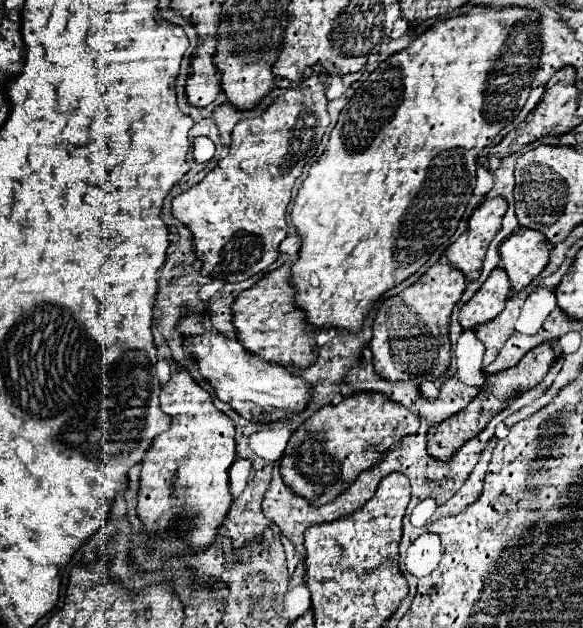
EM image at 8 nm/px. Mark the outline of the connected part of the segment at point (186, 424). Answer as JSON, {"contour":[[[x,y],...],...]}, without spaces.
{"contour":[[[184,366],[178,368],[166,386],[162,386],[160,404],[174,420],[170,430],[156,436],[146,450],[140,472],[138,516],[146,534],[158,534],[164,532],[174,518],[182,516],[180,512],[188,512],[186,516],[194,516],[196,520],[188,540],[192,548],[198,550],[216,538],[216,528],[222,524],[232,504],[228,470],[236,460],[236,424],[214,406],[212,396]]]}

